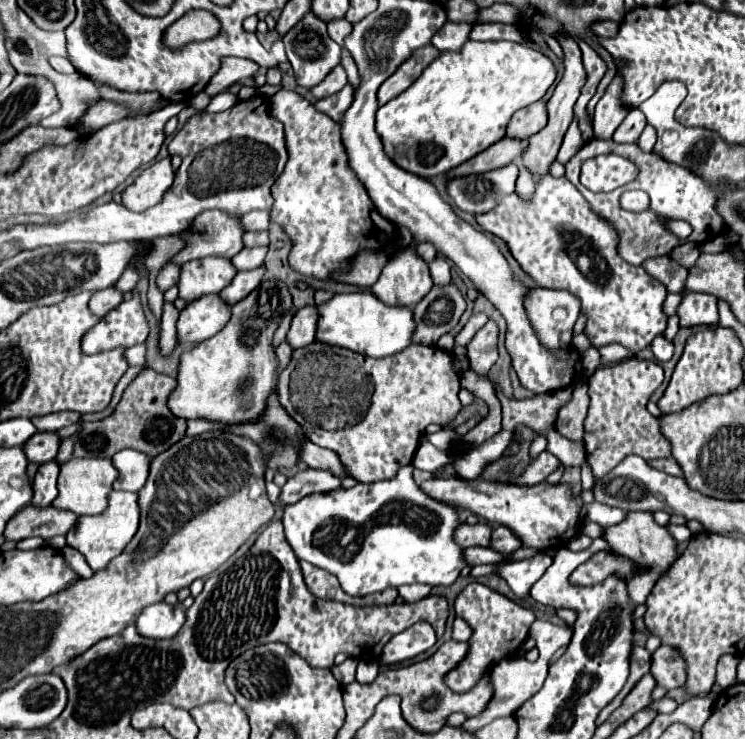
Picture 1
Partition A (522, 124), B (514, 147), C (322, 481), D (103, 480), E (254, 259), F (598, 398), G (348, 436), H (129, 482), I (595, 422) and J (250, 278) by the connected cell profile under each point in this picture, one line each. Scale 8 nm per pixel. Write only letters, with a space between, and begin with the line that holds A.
A
B
C
D
E
F I
G
H
J

